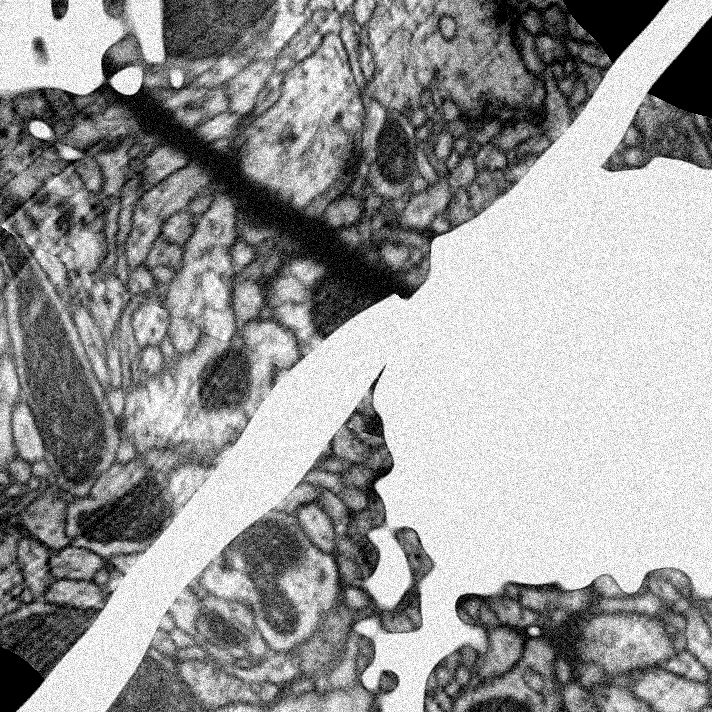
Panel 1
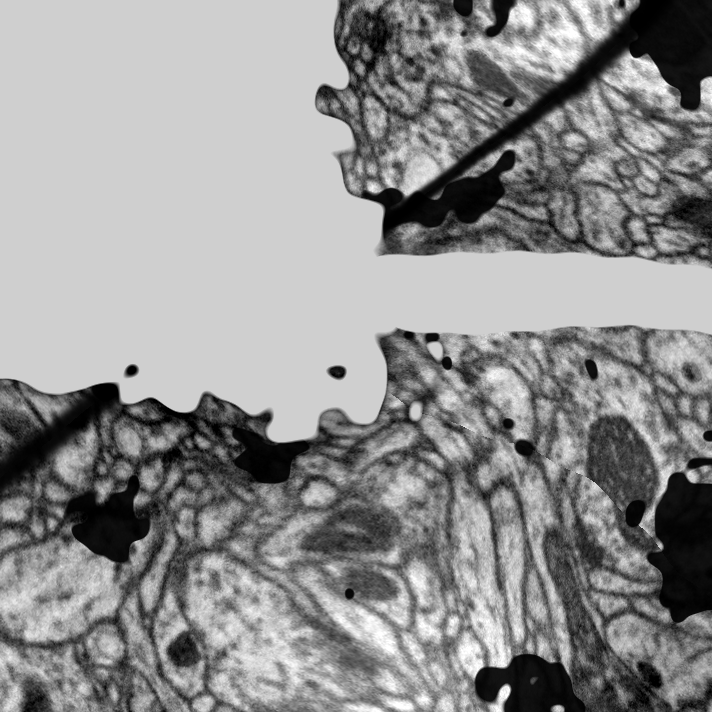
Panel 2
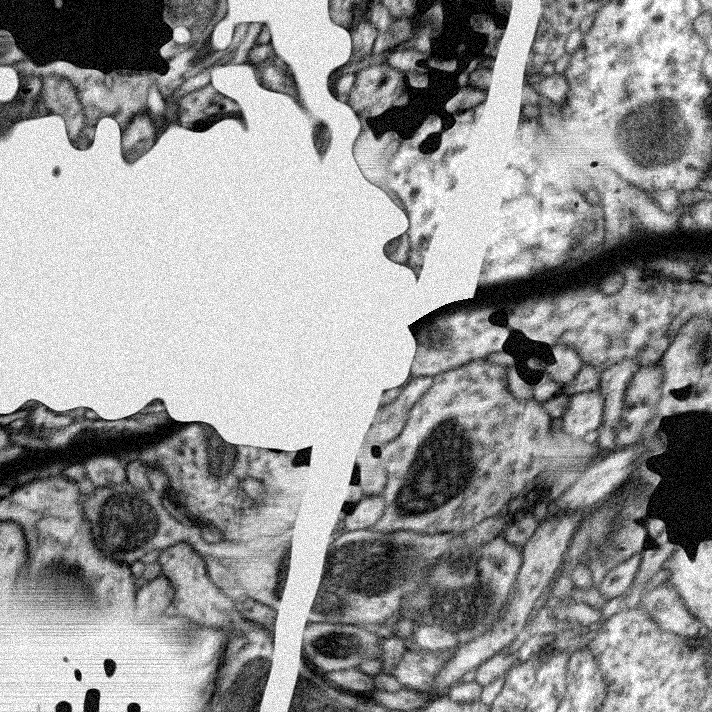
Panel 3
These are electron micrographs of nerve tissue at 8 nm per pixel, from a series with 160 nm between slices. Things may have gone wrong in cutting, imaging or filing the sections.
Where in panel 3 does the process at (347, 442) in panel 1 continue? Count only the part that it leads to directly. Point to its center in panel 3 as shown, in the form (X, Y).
(382, 426)

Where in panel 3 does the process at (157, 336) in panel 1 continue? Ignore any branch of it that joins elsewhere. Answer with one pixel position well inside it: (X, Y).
(583, 415)

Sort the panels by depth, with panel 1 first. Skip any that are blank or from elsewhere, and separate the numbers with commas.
1, 3, 2

